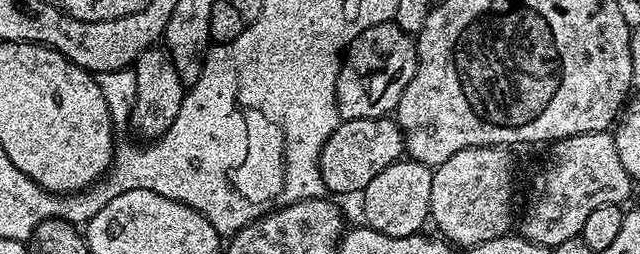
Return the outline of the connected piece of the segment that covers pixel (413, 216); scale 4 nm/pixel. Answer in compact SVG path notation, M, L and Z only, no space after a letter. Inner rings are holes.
M399 160L384 168L384 172L372 176L360 195L365 225L376 232L384 232L384 236L412 236L419 233L430 218L433 175L433 169L422 162Z

